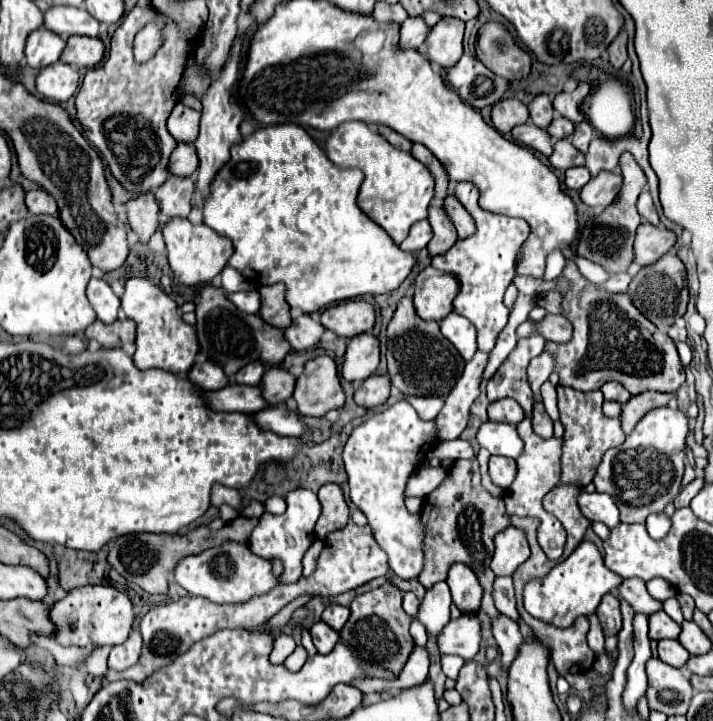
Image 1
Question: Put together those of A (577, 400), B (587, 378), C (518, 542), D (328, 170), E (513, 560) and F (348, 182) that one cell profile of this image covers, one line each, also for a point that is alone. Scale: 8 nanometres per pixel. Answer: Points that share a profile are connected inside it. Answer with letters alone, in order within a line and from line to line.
A
B
C E
D F

